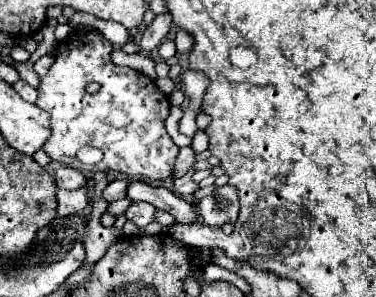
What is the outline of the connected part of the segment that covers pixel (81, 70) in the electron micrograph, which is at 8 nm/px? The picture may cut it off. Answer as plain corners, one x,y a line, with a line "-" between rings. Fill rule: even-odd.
97,30
87,32
71,32
67,40
63,40
55,50
55,62
49,72
41,76
41,86
37,88
37,106
51,114
51,138
45,142
43,150
53,162
63,162
81,172
89,170
115,170
125,176
141,176
143,180
165,180
173,174
173,164
179,154
179,148
173,144
171,136
165,130
165,120
171,112
169,98
155,86
151,78
141,74
139,70
131,70
125,66
115,66
111,62
113,44
105,40
-
89,82
99,82
101,90
97,94
89,94
85,88
-
83,146
95,146
103,150
103,160
95,166
83,166
75,154

